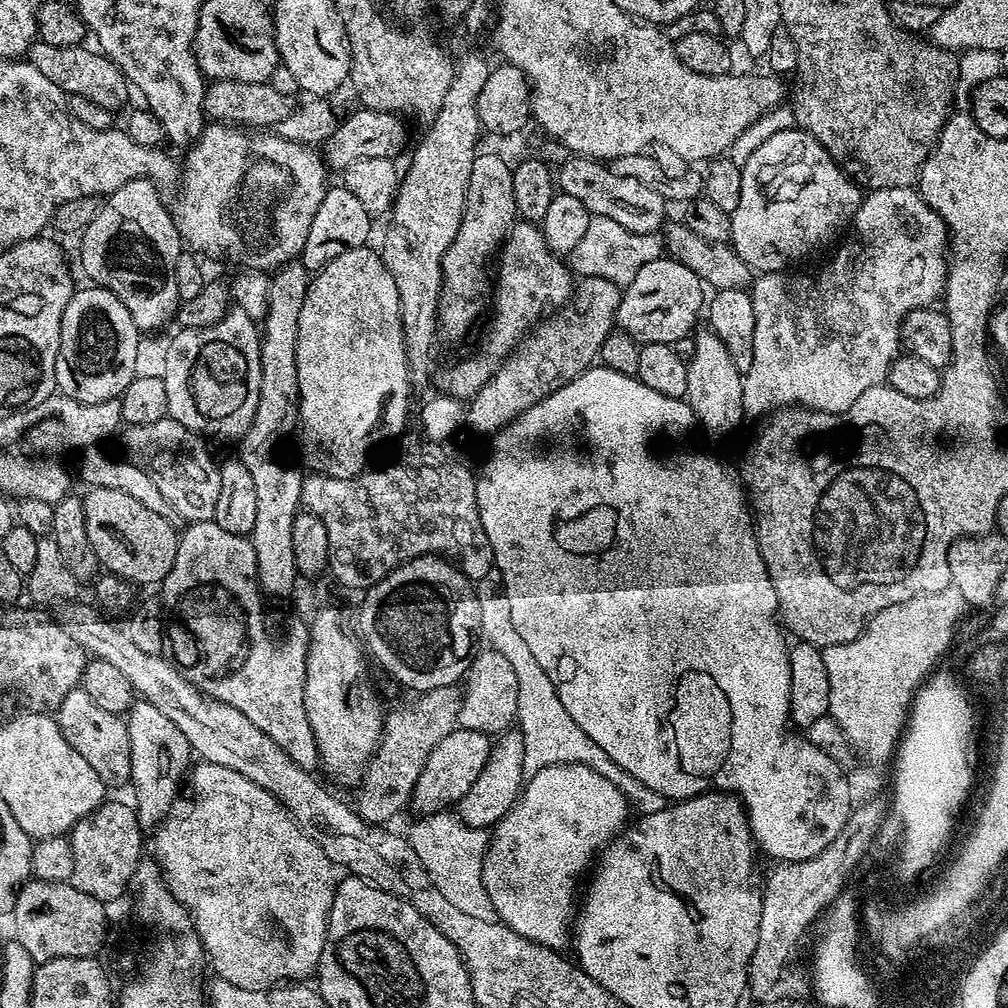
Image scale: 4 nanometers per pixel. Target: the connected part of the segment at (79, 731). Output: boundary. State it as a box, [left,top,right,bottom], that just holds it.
[54,686,130,786]

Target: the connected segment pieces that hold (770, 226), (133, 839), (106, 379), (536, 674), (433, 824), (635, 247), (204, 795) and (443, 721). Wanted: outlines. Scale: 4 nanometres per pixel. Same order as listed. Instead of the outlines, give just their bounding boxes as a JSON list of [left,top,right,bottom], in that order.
[[730,126,862,274],[67,799,146,902],[56,286,142,404],[475,570,669,816],[406,810,496,919],[570,215,662,288],[150,760,334,993],[354,691,461,825]]

